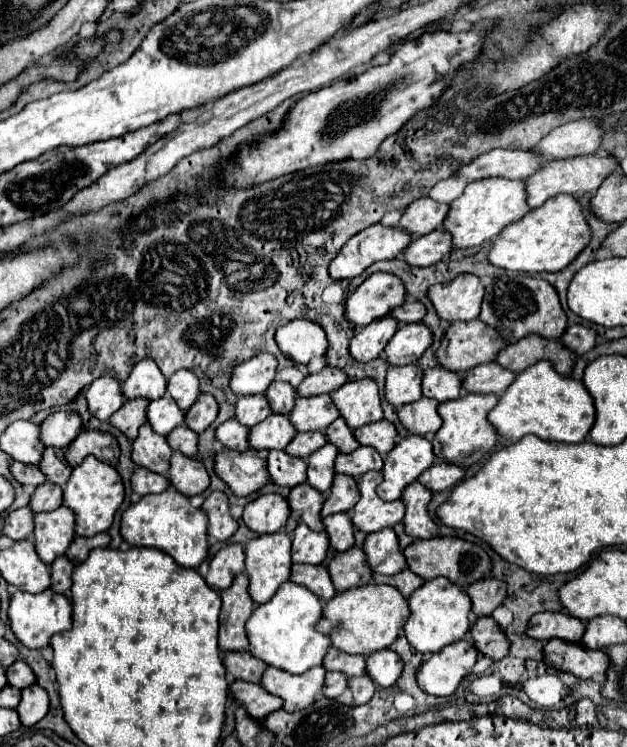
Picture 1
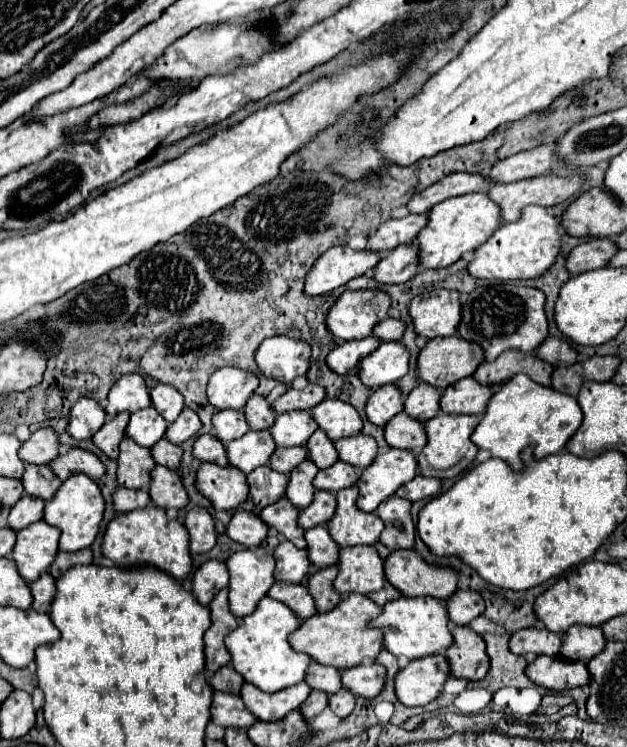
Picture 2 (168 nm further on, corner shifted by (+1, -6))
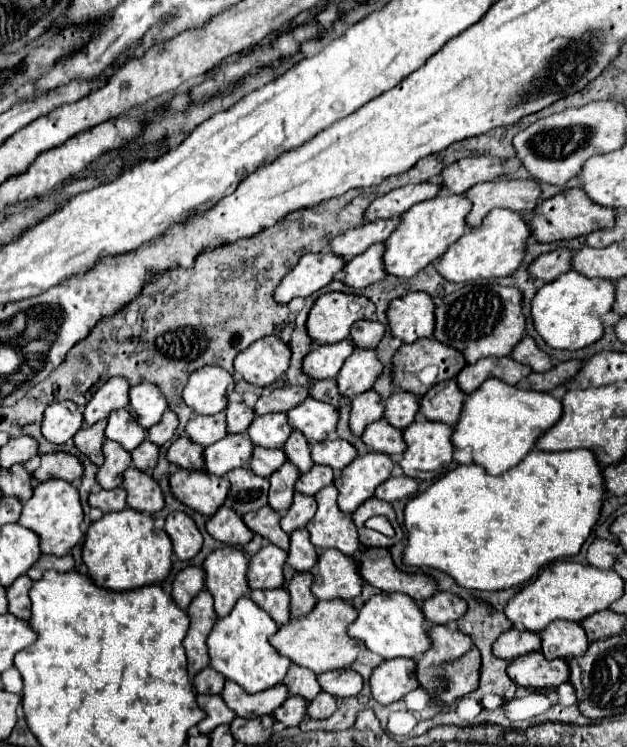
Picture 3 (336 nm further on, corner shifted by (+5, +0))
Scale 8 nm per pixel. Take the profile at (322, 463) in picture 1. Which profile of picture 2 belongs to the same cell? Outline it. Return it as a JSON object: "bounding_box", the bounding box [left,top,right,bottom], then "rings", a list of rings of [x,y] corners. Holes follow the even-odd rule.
{"bounding_box":[286,461,320,509],"rings":[[[302,461],[296,469],[290,471],[290,485],[286,489],[286,497],[298,507],[298,509],[306,509],[306,505],[310,505],[310,501],[314,499],[314,477],[320,469],[314,469],[314,465],[310,465],[310,461]]]}

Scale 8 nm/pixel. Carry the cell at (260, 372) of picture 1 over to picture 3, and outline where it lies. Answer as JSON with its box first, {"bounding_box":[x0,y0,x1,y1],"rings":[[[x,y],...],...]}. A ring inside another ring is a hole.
{"bounding_box":[182,365,232,415],"rings":[[[208,365],[190,375],[182,399],[196,415],[214,415],[226,409],[228,393],[232,389],[232,375],[220,367]]]}

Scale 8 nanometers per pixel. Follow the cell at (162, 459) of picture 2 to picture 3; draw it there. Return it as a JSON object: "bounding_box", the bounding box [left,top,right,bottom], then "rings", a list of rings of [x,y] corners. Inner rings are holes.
{"bounding_box":[130,439,158,473],"rings":[[[144,439],[134,451],[130,451],[132,457],[132,465],[144,473],[152,473],[152,469],[156,467],[158,461],[158,445],[148,443],[148,439]]]}

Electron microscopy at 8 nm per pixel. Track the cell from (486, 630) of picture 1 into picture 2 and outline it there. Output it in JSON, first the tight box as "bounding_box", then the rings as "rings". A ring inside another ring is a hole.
{"bounding_box":[446,627,488,681],"rings":[[[470,627],[452,629],[454,643],[448,647],[446,657],[454,677],[480,681],[488,673],[488,653],[484,639]]]}

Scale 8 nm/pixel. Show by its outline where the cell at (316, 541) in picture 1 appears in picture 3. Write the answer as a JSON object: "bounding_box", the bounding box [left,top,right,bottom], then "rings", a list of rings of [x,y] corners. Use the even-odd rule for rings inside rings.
{"bounding_box":[248,545,288,589],"rings":[[[266,545],[248,563],[248,587],[250,589],[278,589],[282,585],[282,567],[288,553]]]}

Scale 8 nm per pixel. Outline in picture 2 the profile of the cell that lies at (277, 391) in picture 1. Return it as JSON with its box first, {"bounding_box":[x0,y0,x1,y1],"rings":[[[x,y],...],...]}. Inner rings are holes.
{"bounding_box":[244,395,276,429],"rings":[[[252,395],[244,407],[250,429],[268,429],[276,421],[274,407],[262,395]]]}

